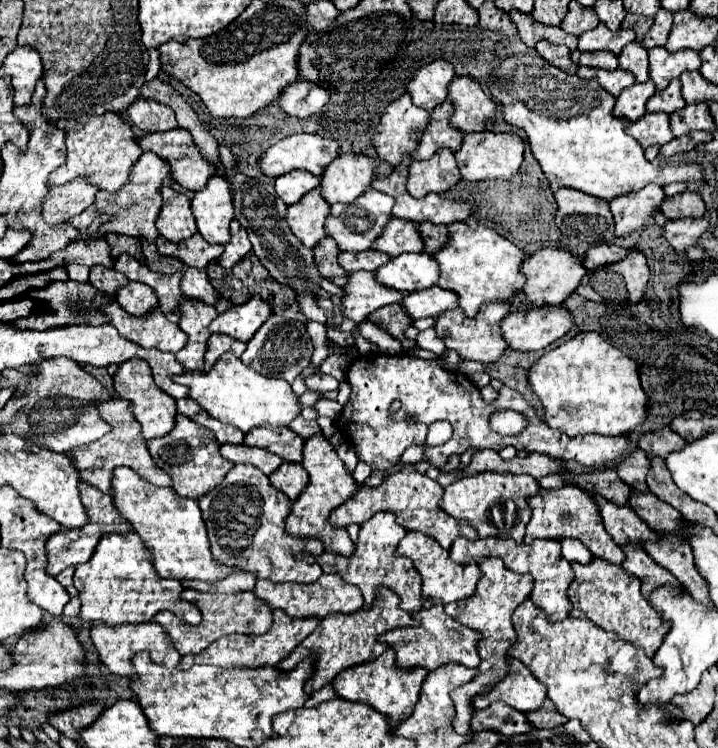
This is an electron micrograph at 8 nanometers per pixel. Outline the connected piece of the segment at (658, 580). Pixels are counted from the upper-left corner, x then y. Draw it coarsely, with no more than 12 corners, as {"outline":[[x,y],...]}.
{"outline":[[622,546],[622,568],[642,582],[644,598],[662,584],[680,586],[640,546]]}

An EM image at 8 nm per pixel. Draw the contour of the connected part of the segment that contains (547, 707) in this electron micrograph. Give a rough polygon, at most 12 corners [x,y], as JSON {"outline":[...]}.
{"outline":[[546,698],[526,714],[534,728],[556,728],[566,720]]}

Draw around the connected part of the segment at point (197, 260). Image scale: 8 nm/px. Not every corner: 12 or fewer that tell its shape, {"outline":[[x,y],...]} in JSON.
{"outline":[[200,234],[176,244],[158,236],[162,256],[180,258],[186,266],[206,268],[222,254]]}

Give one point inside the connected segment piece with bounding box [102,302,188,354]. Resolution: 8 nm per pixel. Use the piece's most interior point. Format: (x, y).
(155, 331)

